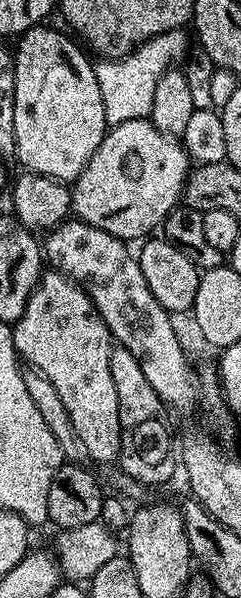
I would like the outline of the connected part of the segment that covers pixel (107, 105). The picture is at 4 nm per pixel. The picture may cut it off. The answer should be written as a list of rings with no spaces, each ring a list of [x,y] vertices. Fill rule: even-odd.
[[[185,30],[169,31],[163,35],[157,35],[155,39],[149,39],[147,43],[134,48],[131,55],[123,59],[99,58],[94,63],[96,81],[100,85],[100,97],[104,101],[104,117],[107,124],[113,125],[132,121],[133,119],[145,119],[152,109],[152,96],[156,94],[156,85],[160,77],[166,71],[171,70],[186,55],[192,39]]]

